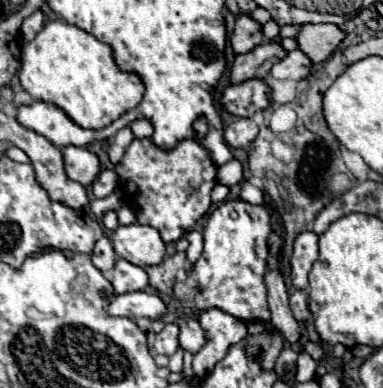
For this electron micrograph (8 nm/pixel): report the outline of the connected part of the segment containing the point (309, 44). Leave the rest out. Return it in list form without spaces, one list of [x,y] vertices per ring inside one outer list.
[[[301,25],[299,33],[295,35],[295,41],[299,45],[299,49],[313,61],[313,63],[321,63],[325,61],[335,47],[343,41],[345,33],[337,27],[337,25]]]

